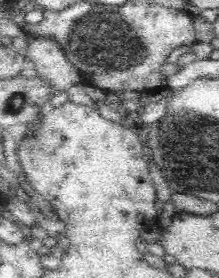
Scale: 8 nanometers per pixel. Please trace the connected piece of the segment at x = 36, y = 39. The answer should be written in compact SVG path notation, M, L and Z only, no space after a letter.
M26 33L25 55L32 61L37 75L49 79L53 91L68 90L71 86L83 82L79 69L66 58L62 45L54 36L40 36Z

